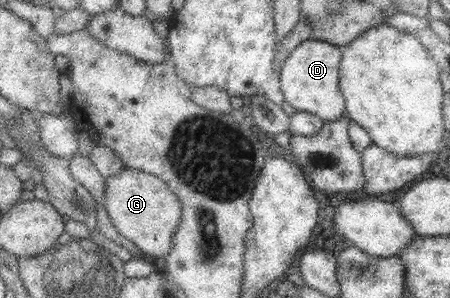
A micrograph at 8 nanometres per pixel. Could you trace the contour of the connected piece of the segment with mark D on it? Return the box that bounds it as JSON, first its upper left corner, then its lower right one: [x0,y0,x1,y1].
[279,38,346,121]

